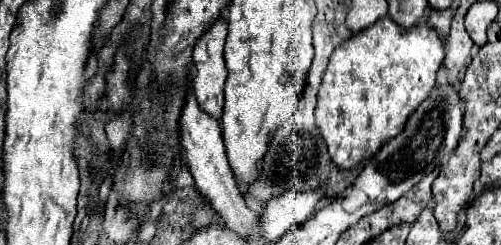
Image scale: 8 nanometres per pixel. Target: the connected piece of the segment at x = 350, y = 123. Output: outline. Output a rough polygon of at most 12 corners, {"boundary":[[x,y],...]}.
{"boundary":[[389,16],[335,48],[315,124],[339,170],[433,90],[437,32]]}

